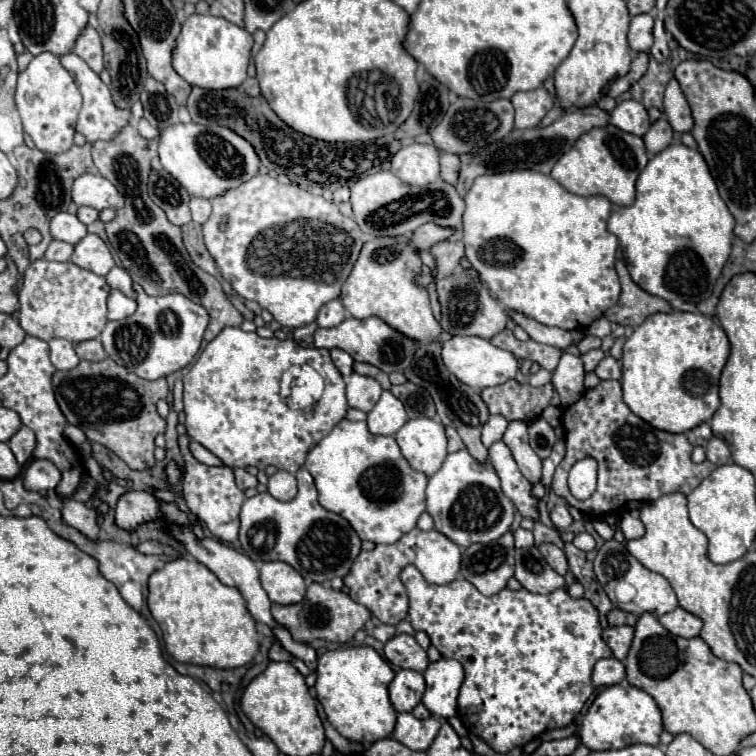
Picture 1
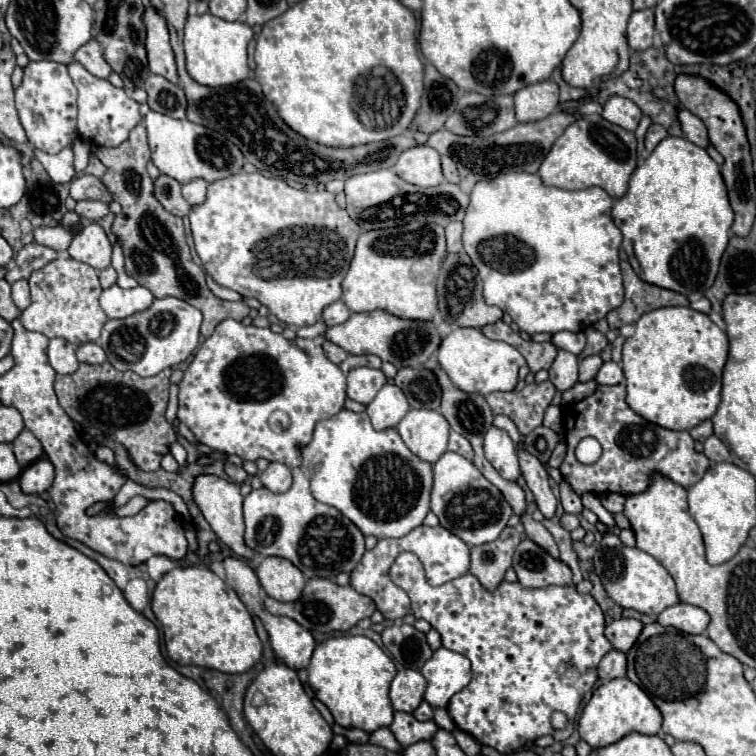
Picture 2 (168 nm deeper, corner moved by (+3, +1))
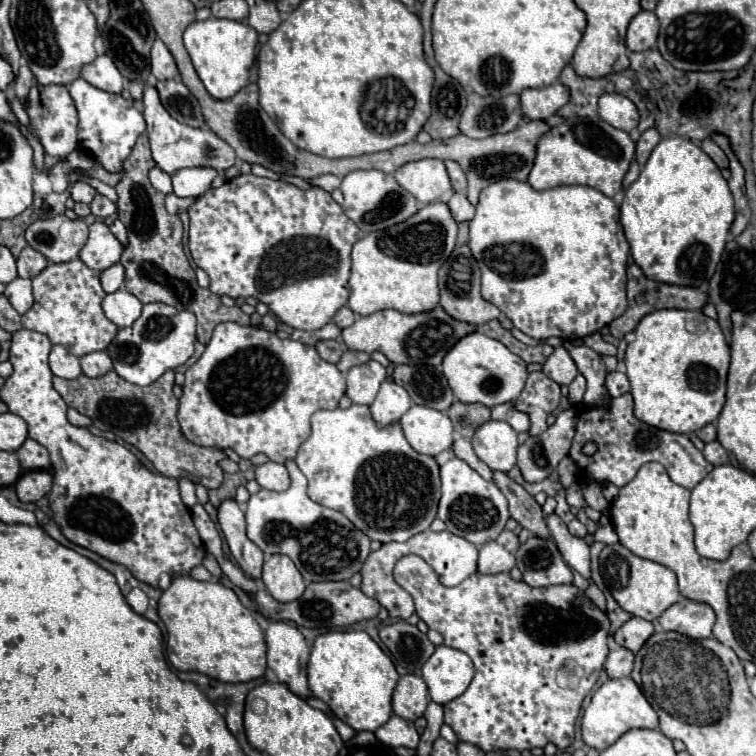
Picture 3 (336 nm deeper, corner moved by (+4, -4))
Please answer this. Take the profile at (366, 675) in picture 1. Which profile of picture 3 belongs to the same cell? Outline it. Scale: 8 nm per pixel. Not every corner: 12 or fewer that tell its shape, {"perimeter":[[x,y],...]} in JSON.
{"perimeter":[[367,632],[315,638],[309,690],[353,730],[391,718],[391,658]]}

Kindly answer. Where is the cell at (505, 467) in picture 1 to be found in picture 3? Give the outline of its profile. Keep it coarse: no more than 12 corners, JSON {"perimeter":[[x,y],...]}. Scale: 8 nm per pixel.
{"perimeter":[[489,420],[471,438],[491,468],[515,466],[517,434]]}

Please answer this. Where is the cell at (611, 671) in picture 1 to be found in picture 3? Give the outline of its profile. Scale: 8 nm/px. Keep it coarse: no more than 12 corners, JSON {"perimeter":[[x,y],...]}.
{"perimeter":[[613,648],[605,662],[609,678],[629,676],[633,654]]}

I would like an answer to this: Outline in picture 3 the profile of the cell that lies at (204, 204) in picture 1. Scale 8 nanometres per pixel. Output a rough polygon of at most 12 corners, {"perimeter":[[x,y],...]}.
{"perimeter":[[211,168],[173,174],[173,192],[199,198],[217,176]]}

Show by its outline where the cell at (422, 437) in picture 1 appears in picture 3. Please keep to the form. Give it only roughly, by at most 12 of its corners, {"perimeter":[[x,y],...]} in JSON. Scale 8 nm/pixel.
{"perimeter":[[411,406],[399,424],[411,448],[437,456],[453,444],[445,412]]}

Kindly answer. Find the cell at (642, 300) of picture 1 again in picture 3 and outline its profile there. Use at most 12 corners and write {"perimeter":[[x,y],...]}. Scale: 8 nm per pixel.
{"perimeter":[[631,264],[623,316],[609,324],[613,338],[635,330],[661,308],[701,310],[697,288],[653,282]]}

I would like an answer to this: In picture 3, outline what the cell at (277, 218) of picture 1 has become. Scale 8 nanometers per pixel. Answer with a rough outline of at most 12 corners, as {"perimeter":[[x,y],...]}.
{"perimeter":[[241,174],[189,206],[209,290],[319,330],[363,232],[321,188]]}

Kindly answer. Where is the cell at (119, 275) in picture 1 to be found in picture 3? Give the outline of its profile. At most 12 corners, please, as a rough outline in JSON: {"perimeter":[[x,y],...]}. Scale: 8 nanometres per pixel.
{"perimeter":[[115,264],[101,272],[105,292],[123,288],[125,270]]}

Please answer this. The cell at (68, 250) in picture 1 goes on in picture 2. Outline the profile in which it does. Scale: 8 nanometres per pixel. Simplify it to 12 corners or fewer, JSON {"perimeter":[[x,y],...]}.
{"perimeter":[[38,243],[24,245],[6,281],[28,279],[58,253]]}

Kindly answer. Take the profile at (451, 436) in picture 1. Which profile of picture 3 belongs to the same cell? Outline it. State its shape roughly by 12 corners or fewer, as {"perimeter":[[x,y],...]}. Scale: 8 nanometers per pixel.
{"perimeter":[[457,438],[451,446],[453,454],[465,460],[485,480],[491,470],[477,458],[467,438]]}

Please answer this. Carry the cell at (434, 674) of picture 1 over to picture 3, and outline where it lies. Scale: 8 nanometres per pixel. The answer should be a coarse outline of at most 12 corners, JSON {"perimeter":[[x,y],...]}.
{"perimeter":[[437,646],[423,680],[437,704],[461,696],[473,680],[471,658]]}

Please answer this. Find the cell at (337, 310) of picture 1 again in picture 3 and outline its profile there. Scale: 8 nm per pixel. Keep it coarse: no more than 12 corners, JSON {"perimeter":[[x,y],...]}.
{"perimeter":[[347,306],[333,316],[333,322],[343,330],[355,322]]}

